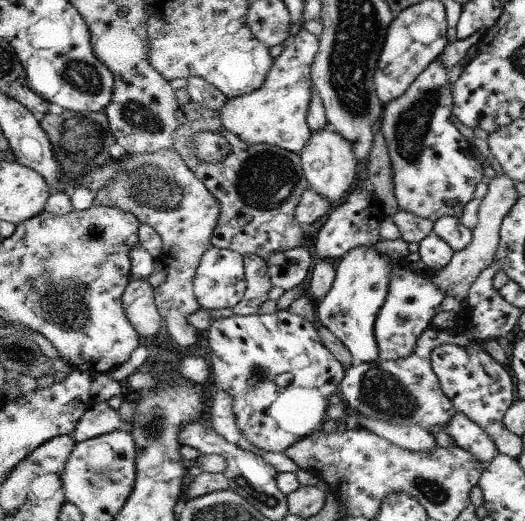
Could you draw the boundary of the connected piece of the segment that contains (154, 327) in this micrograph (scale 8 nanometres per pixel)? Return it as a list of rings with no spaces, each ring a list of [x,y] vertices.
[[[130,280],[121,296],[123,310],[142,338],[156,336],[156,332],[165,326],[165,320],[158,312],[155,297],[154,288],[147,280]]]

